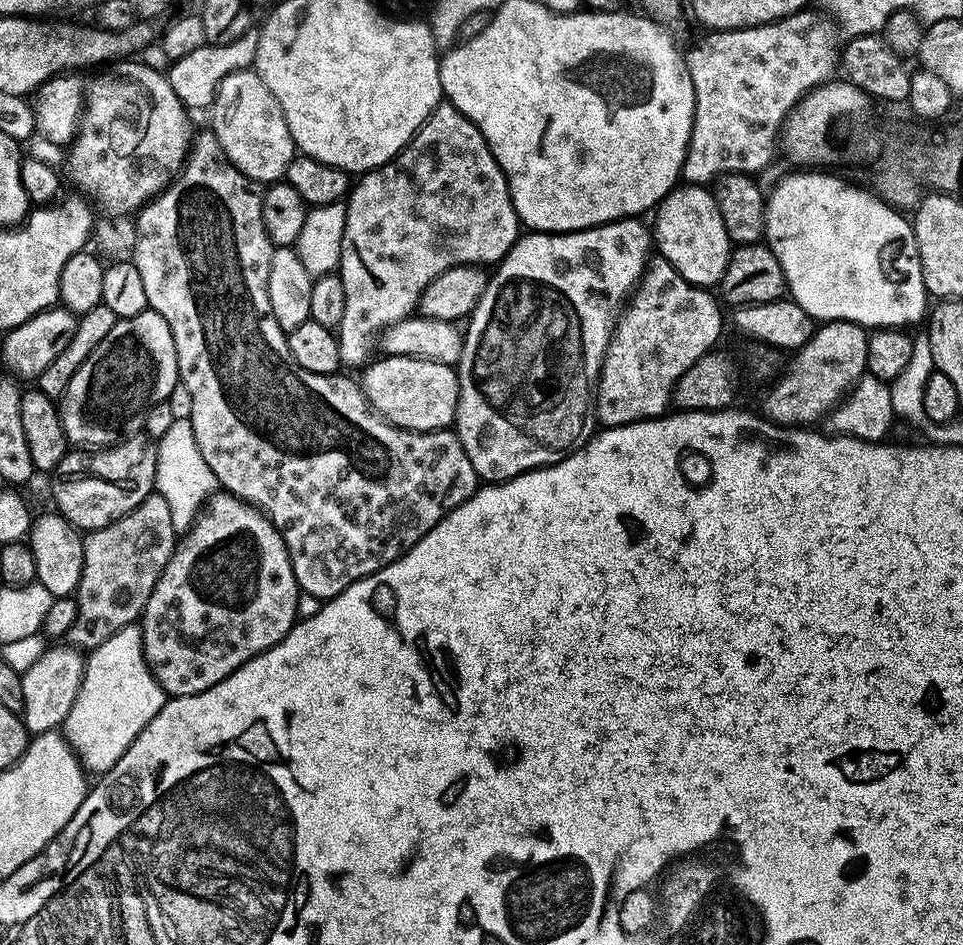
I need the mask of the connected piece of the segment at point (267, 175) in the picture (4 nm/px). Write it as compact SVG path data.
M249 70L226 78L226 82L222 82L222 86L216 91L216 100L210 109L211 116L211 132L216 135L218 142L222 142L222 150L235 168L242 170L242 174L246 174L261 186L279 184L287 177L290 166L298 155L298 149L290 134L290 126L286 126L282 106L278 106L278 98L274 98L270 86L260 77L259 72Z

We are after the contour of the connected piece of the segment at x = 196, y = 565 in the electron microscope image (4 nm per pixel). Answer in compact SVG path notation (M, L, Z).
M216 494L179 541L142 617L144 656L169 697L209 692L264 652L272 652L297 627L302 593L278 529L265 513L236 496Z

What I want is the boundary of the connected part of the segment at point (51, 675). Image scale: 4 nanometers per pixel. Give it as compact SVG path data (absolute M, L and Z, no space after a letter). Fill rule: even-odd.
M56 646L54 650L45 651L42 659L22 674L24 710L22 719L31 735L57 731L68 720L70 710L77 701L84 681L85 657L81 651L70 646ZM64 647L64 648L60 648Z

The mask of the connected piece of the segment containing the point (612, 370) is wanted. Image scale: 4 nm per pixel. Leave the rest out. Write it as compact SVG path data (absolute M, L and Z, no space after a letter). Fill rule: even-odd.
M649 263L644 279L615 325L604 359L604 368L600 372L595 394L596 414L605 429L641 424L643 420L658 420L661 416L669 415L678 382L682 382L690 366L694 366L707 352L713 351L719 345L716 343L724 332L724 324L726 328L726 312L725 316L723 312L725 309L721 301L712 295L709 289L686 282L686 278L682 278L682 274L678 274L672 264Z

